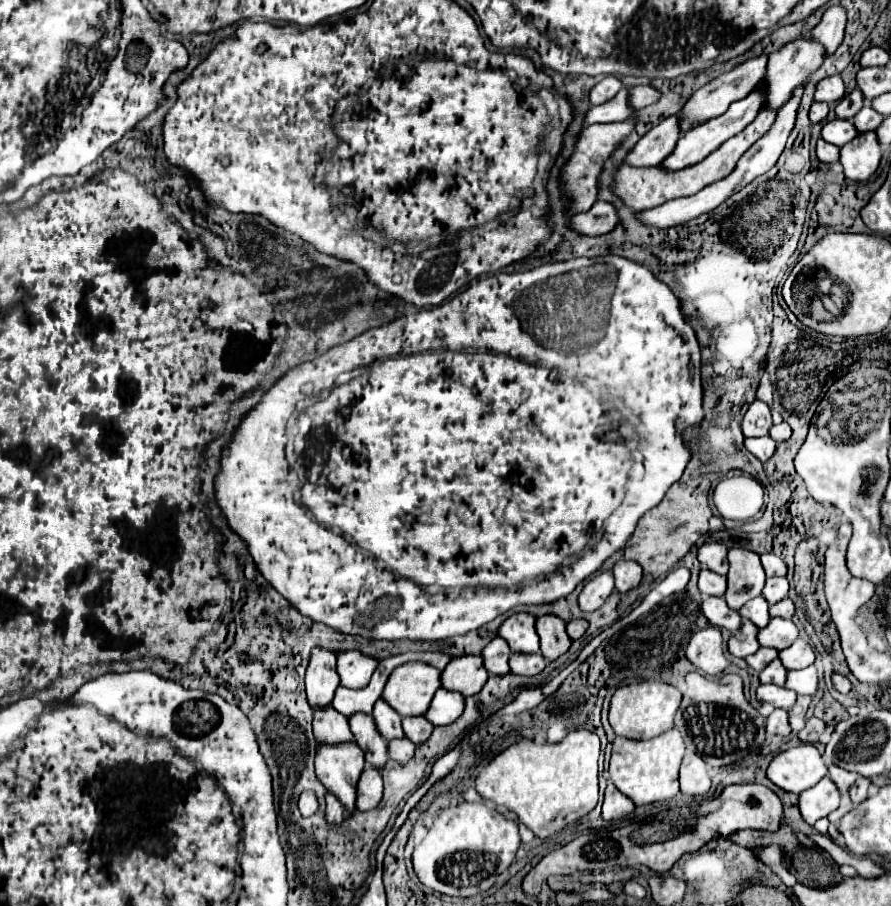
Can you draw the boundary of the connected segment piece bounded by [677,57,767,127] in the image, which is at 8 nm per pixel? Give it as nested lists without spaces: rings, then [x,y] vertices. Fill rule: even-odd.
[[[767,57],[749,59],[749,61],[745,61],[743,65],[731,69],[729,73],[723,73],[723,75],[719,75],[717,79],[709,81],[705,87],[697,89],[697,91],[687,99],[687,103],[683,105],[683,109],[677,113],[679,123],[681,123],[681,125],[695,127],[695,125],[699,125],[699,123],[705,123],[707,119],[713,119],[713,117],[717,117],[717,115],[723,115],[723,113],[729,109],[731,103],[747,97],[747,95],[757,87],[757,83],[761,81],[761,77],[765,75],[765,65],[767,65]]]

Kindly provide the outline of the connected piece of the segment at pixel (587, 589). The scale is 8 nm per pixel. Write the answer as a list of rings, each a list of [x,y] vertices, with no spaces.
[[[599,573],[595,575],[591,581],[585,583],[581,595],[579,595],[579,607],[583,613],[591,613],[591,611],[597,611],[605,601],[607,597],[611,595],[613,591],[613,575],[611,573]]]

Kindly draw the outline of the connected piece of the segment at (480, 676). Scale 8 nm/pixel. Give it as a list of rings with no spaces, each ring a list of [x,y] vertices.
[[[477,655],[455,657],[441,673],[441,687],[447,691],[457,691],[465,697],[475,695],[487,683],[489,673],[483,667],[483,659]]]

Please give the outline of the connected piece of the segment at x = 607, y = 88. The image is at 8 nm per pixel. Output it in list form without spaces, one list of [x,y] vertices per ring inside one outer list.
[[[605,77],[601,79],[595,87],[591,87],[589,91],[589,101],[591,105],[599,105],[599,103],[605,103],[609,101],[611,97],[615,97],[619,93],[619,89],[623,87],[623,83],[617,79],[617,77]]]

